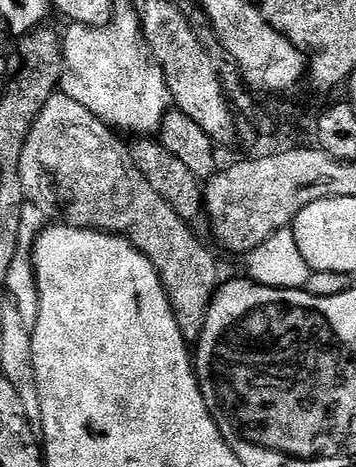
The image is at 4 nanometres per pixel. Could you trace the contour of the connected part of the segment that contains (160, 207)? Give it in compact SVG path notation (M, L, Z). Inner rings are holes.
M61 94L48 98L44 110L38 115L38 121L32 126L32 134L28 134L20 162L20 180L24 182L26 199L47 217L55 216L55 221L69 224L72 228L91 228L93 232L125 236L136 245L160 274L174 317L180 326L180 334L187 345L197 345L204 334L204 324L210 304L214 301L214 293L220 287L218 264L213 254L194 237L194 228L178 217L176 210L152 190L144 174L134 165L128 144L121 139L125 140L109 124L96 118L92 110L84 110L80 102L72 102L72 98Z

